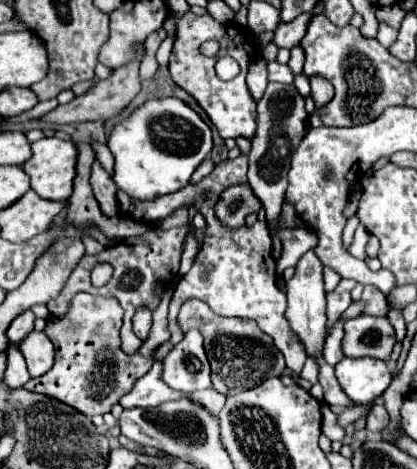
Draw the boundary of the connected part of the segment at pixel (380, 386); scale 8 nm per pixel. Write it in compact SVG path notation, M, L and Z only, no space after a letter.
M345 357L341 363L335 365L335 375L341 383L341 389L357 405L367 405L381 397L393 379L389 365L381 359L371 357Z

